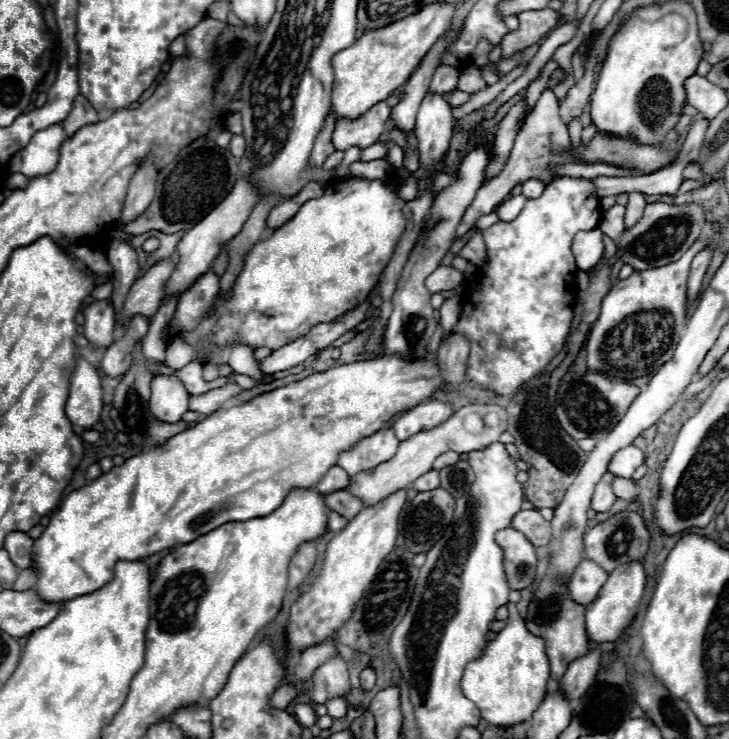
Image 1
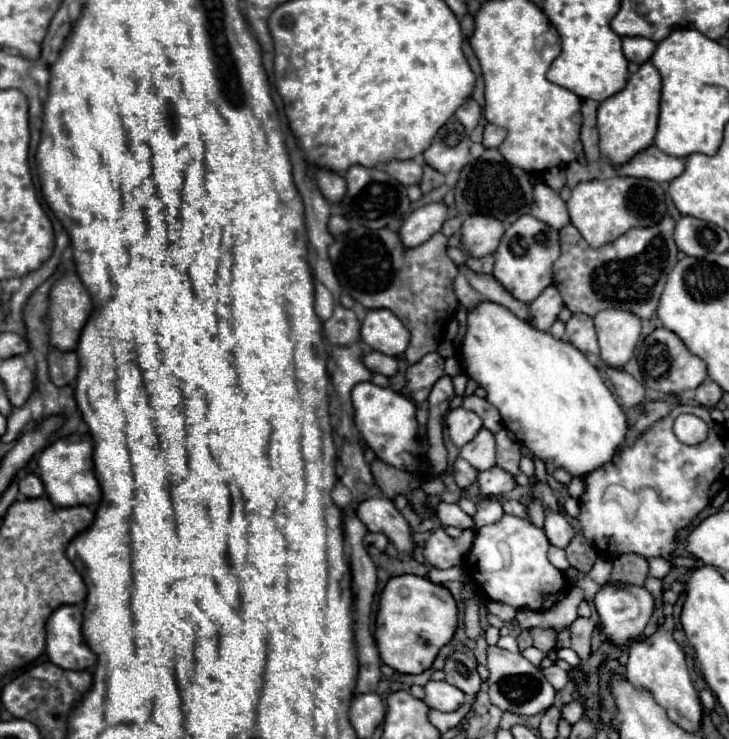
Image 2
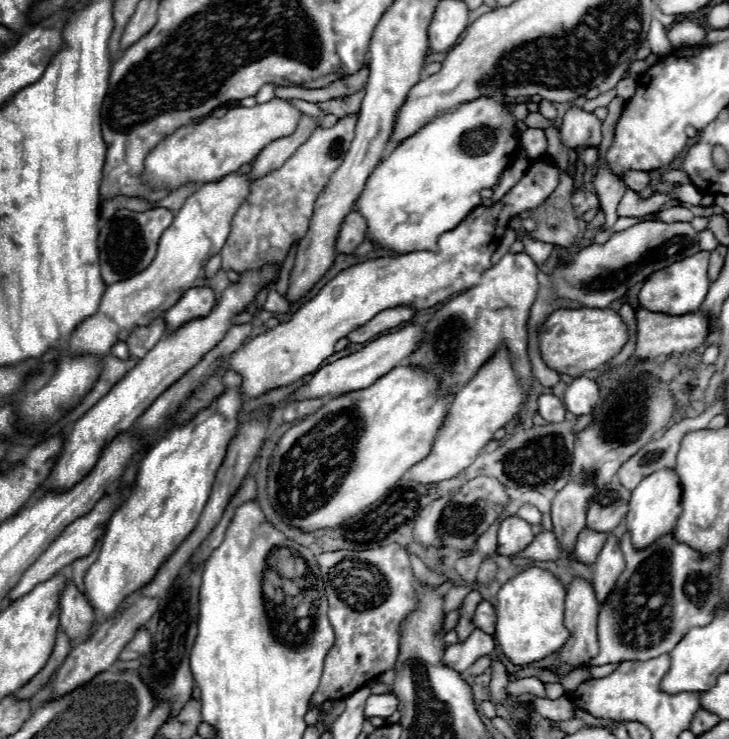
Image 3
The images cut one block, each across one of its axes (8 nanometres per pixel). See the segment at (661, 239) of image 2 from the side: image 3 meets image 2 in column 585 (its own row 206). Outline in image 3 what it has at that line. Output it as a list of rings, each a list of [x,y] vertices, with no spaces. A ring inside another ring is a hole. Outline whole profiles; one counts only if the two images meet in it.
[[[348,114],[328,130],[316,128],[312,136],[278,170],[250,186],[246,202],[232,216],[230,236],[220,250],[224,272],[230,268],[242,274],[264,264],[280,266],[286,260],[292,244],[308,230],[318,194],[324,190],[330,174],[334,174],[334,170],[342,164],[342,158],[354,138],[356,122],[358,114]]]

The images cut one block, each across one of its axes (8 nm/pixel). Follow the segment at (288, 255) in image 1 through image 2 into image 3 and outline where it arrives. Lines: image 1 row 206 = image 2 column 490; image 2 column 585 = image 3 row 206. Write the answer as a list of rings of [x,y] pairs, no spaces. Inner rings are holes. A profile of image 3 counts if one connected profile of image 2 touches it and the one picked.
[[[476,98],[454,112],[434,118],[398,144],[366,180],[366,186],[356,200],[358,212],[366,218],[366,240],[396,254],[434,250],[438,236],[458,226],[458,222],[480,204],[480,190],[492,188],[498,182],[510,162],[510,154],[518,148],[518,142],[520,130],[514,124],[510,106],[498,104],[492,98]]]

